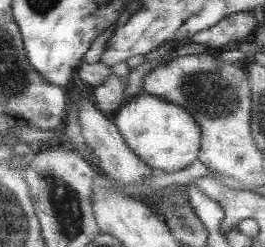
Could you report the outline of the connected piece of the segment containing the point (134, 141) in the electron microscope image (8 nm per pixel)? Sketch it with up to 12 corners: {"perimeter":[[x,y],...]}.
{"perimeter":[[138,94],[115,124],[154,170],[199,159],[202,126],[172,101]]}

